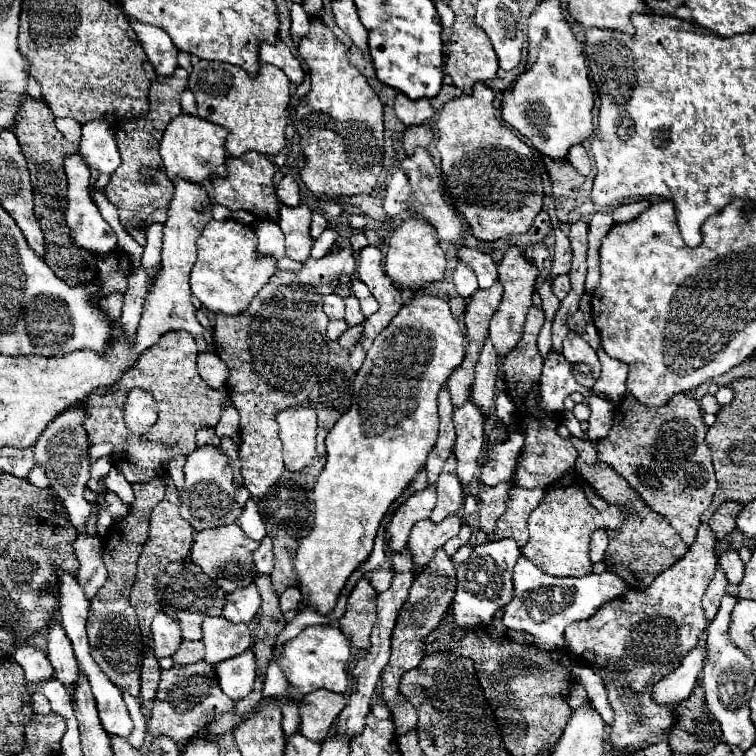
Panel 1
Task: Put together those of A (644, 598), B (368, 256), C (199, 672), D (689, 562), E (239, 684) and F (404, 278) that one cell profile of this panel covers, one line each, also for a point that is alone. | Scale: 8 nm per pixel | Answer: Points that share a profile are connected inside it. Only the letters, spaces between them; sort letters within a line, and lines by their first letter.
A D
B
C
E
F

